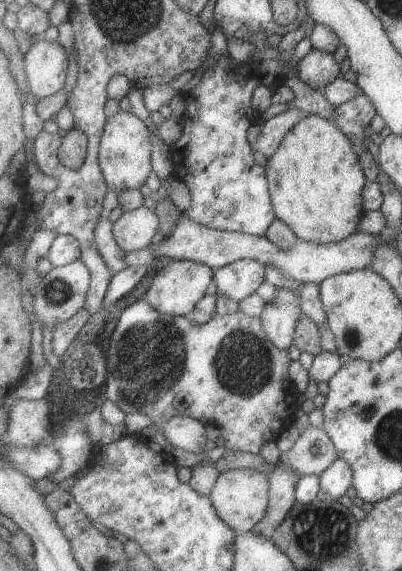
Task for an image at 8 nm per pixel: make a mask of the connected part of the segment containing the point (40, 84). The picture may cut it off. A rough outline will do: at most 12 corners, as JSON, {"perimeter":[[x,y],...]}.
{"perimeter":[[43,38],[25,54],[25,72],[38,98],[60,94],[68,50]]}

